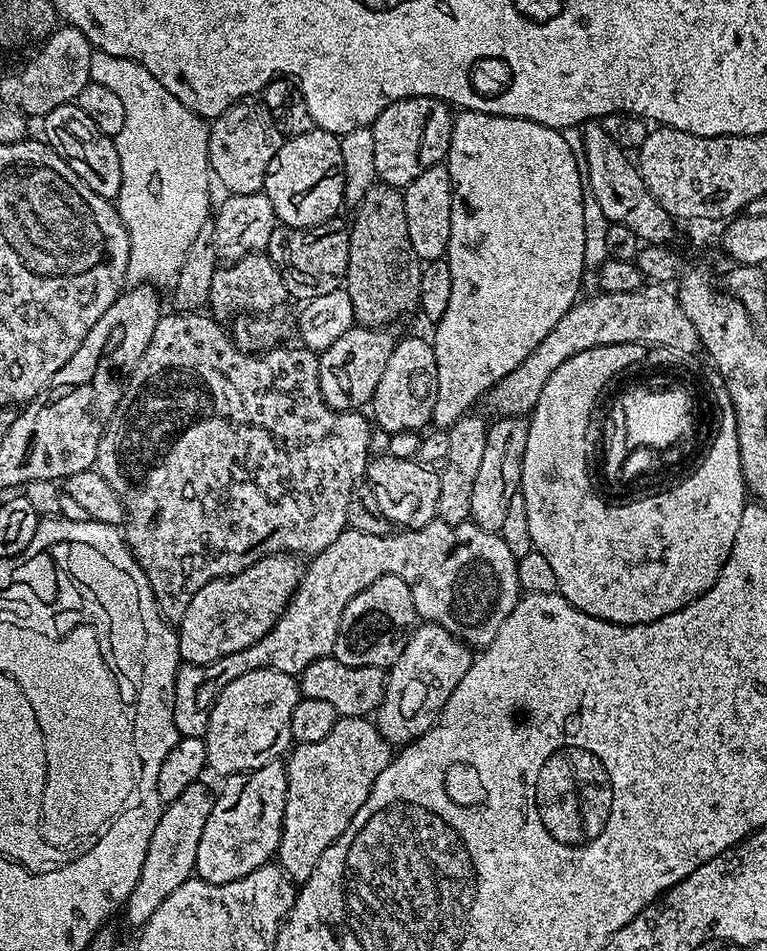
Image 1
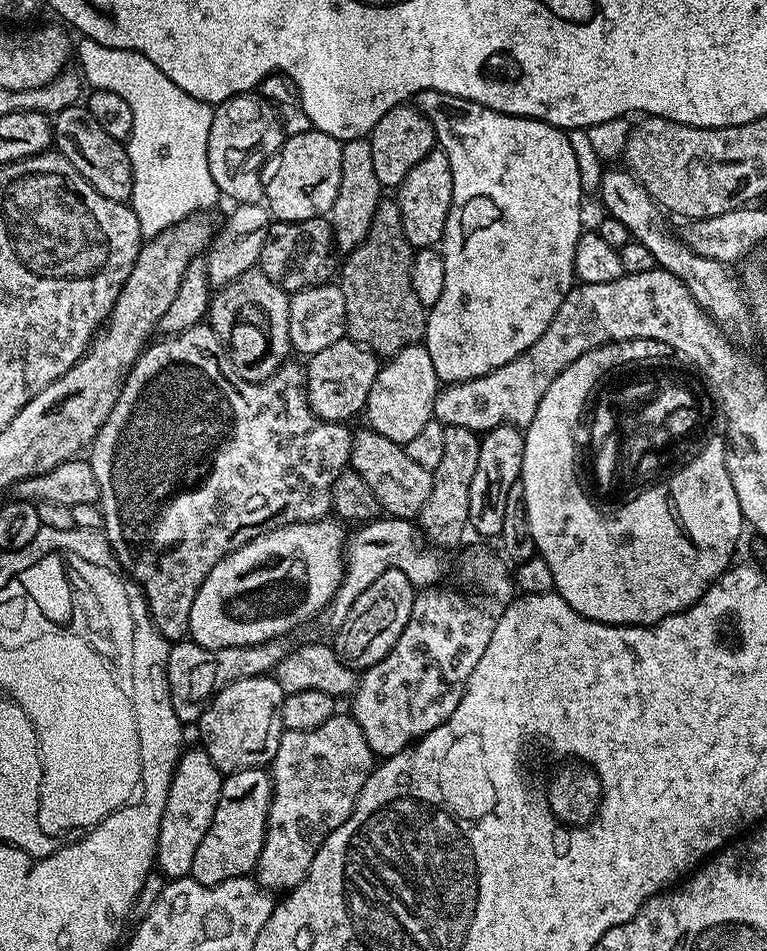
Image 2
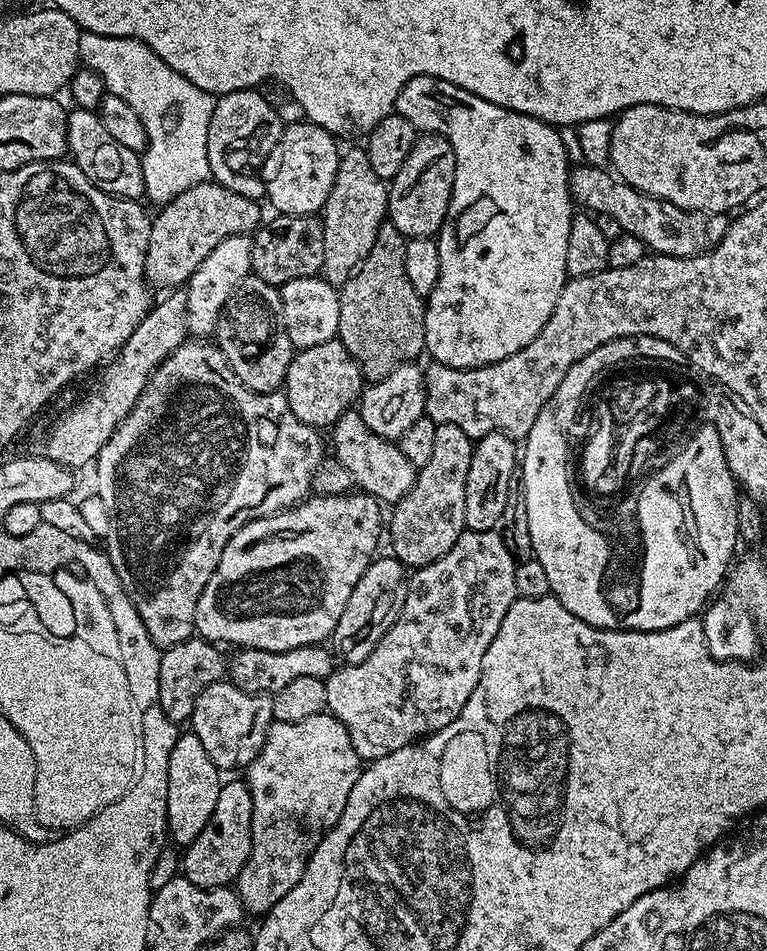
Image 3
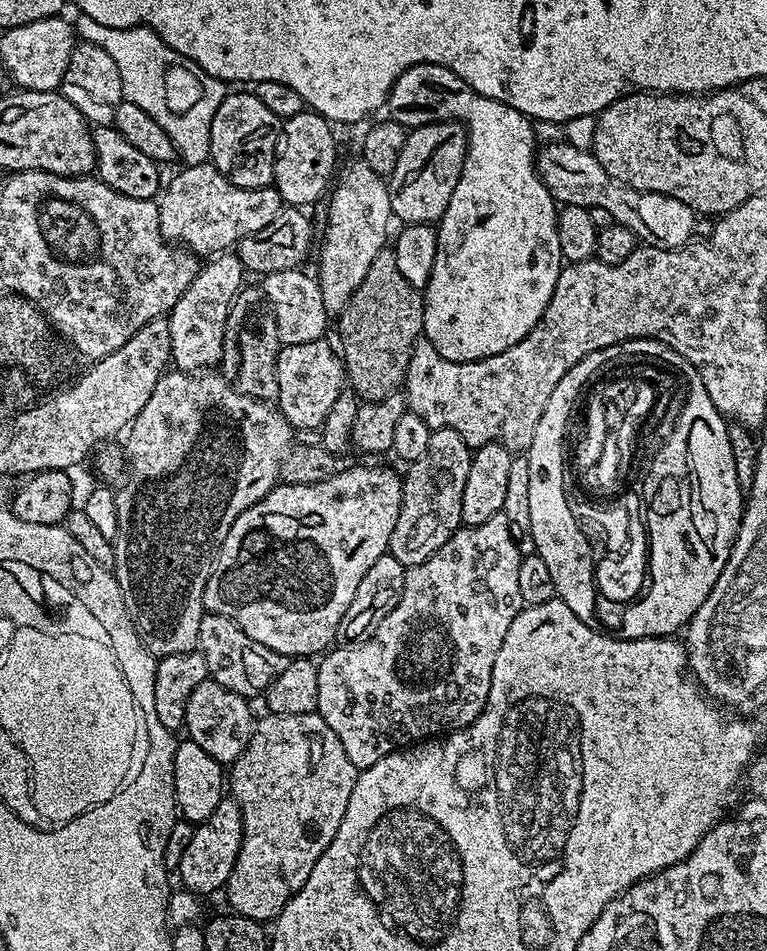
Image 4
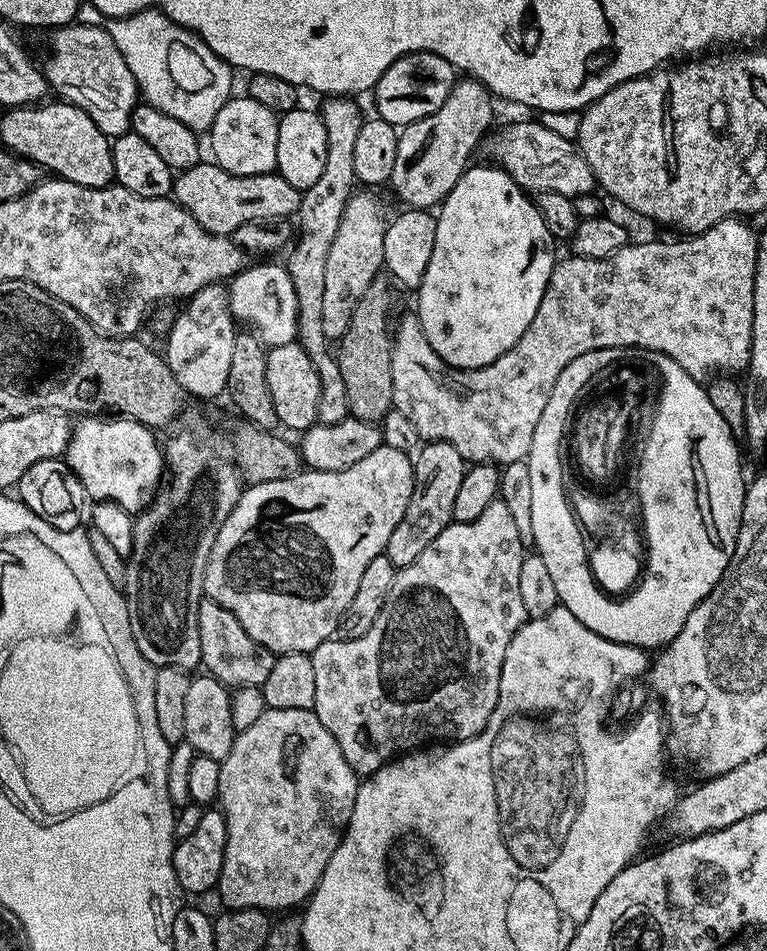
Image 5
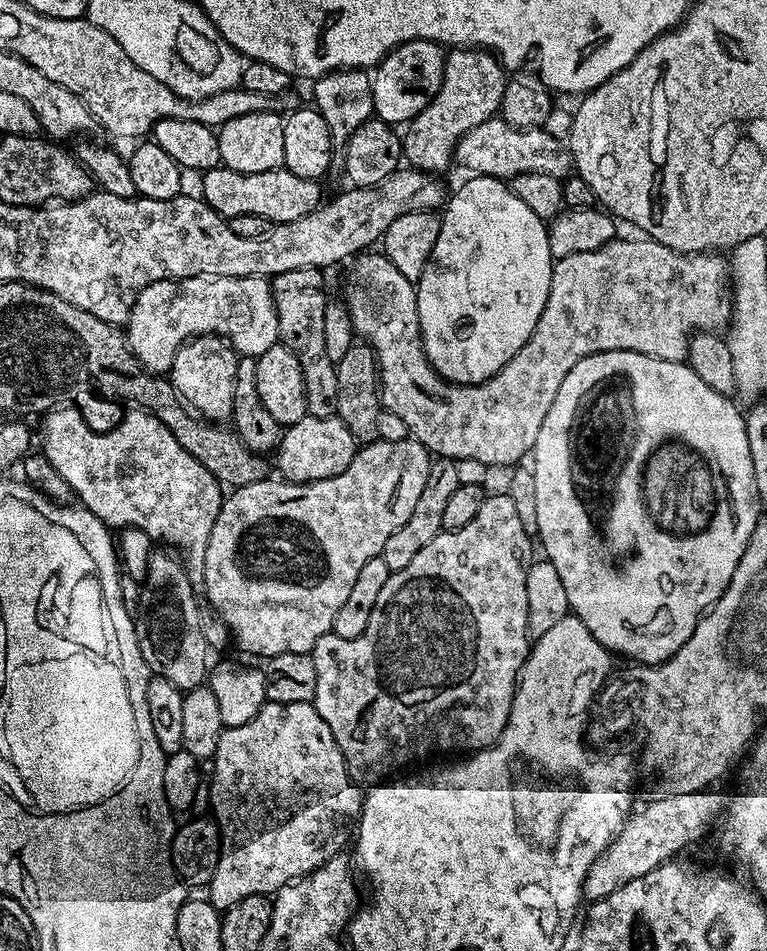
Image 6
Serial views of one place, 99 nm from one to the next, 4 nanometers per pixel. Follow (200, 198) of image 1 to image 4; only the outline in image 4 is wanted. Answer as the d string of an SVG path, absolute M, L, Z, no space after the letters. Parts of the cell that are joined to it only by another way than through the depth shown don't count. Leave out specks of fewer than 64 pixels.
M77 15L74 20L75 35L81 41L102 46L110 58L114 58L114 66L118 66L118 74L122 78L122 90L124 99L142 106L166 134L174 142L179 159L185 165L203 164L210 157L210 126L214 122L214 114L218 106L222 106L226 95L225 81L217 76L206 74L198 68L192 60L187 60L182 54L178 54L154 31L146 26L139 28L107 28L102 22L94 22L94 18Z

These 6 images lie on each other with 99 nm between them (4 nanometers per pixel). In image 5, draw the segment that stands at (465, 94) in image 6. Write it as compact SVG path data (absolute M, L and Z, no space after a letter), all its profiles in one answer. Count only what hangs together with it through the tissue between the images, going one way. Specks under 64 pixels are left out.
M460 78L450 90L450 98L446 98L446 102L442 102L442 106L438 106L438 110L434 110L434 114L417 120L409 119L408 125L405 123L399 129L398 155L394 157L390 188L396 191L397 198L404 203L404 206L432 210L444 203L450 190L454 190L458 178L462 178L462 174L467 172L473 163L472 155L475 154L476 147L479 144L481 147L486 133L493 127L493 125L491 126L492 103L494 103L494 97L485 84L471 78Z

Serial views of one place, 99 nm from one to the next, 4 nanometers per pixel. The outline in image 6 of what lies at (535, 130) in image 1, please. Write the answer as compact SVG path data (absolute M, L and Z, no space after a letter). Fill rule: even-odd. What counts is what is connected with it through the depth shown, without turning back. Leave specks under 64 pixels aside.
M411 40L389 52L371 73L375 119L396 126L399 125L400 108L425 108L430 94L442 86L445 55L445 49L432 40ZM477 175L468 179L472 180L447 197L438 242L434 242L426 270L422 270L420 279L415 281L424 353L430 366L449 384L486 382L526 346L546 306L554 263L545 221L540 220L534 210L529 210L505 181Z

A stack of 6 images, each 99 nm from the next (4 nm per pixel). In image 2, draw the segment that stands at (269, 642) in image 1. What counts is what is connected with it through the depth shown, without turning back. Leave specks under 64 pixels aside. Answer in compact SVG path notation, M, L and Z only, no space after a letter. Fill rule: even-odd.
M377 518L365 523L358 532L350 536L346 544L346 563L344 566L344 581L340 583L340 589L336 592L336 599L330 605L333 625L339 626L346 618L350 606L358 598L378 574L390 568L400 568L406 578L417 589L423 590L435 585L440 576L440 560L431 552L431 547L424 548L425 539L406 518ZM185 638L168 649L168 685L174 714L181 725L195 725L209 700L226 684L232 684L244 676L258 676L275 669L286 655L280 642L255 644L249 648L203 648Z

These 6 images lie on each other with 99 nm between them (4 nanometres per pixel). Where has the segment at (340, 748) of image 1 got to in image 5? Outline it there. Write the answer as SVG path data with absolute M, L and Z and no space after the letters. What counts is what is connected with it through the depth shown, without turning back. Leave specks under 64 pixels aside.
M265 707L261 717L255 719L249 727L237 731L234 746L230 746L230 754L226 754L226 758L219 763L221 772L218 774L216 800L218 811L223 814L226 822L226 858L222 858L222 874L218 885L223 907L228 910L234 908L273 910L272 908L292 908L295 904L303 905L318 886L322 878L322 870L326 870L326 862L330 862L334 850L338 850L340 839L348 828L350 814L354 810L354 798L361 785L355 770L350 766L350 762L346 762L346 758L342 758L342 750L338 750L338 742L334 742L330 730L326 730L326 726L318 722L315 711L278 710L270 707Z

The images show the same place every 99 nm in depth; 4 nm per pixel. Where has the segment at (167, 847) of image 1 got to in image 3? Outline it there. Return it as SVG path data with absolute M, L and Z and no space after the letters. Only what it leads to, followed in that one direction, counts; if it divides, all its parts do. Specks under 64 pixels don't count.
M190 730L181 733L171 751L167 768L167 824L169 837L175 845L188 847L210 820L222 786L220 776L221 769L214 766L198 736Z

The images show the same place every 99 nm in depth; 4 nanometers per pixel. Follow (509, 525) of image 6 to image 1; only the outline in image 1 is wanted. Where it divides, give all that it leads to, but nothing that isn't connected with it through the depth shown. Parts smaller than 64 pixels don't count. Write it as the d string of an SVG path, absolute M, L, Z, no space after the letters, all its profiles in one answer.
M431 622L419 625L409 636L402 654L387 669L384 697L374 713L377 730L393 746L403 746L426 734L440 718L450 694L466 678L474 652L450 630Z

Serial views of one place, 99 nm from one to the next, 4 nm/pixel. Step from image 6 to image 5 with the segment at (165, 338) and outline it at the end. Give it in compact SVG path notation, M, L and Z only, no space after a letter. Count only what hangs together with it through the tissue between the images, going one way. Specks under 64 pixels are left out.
M256 262L256 265L245 267L244 271L232 277L227 285L228 309L232 311L233 317L241 325L247 326L255 332L260 340L268 348L274 346L286 346L297 339L298 330L298 294L294 294L294 282L290 282L290 274L283 263L264 264L268 262Z

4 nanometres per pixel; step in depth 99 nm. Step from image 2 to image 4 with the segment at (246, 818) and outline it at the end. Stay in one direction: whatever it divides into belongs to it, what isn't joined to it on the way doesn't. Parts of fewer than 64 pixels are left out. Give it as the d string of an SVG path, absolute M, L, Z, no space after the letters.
M224 798L211 811L205 821L197 823L193 830L190 846L183 851L178 869L178 876L185 889L195 892L201 898L207 898L211 892L216 892L227 885L230 870L234 870L234 862L242 846L242 810L238 802L231 798Z

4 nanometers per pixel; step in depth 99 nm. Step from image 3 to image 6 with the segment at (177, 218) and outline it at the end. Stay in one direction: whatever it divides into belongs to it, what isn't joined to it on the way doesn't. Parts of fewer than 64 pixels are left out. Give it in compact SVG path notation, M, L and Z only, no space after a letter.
M221 166L203 173L202 180L202 198L216 213L225 218L254 214L266 218L272 224L285 224L294 222L294 218L302 218L315 212L322 203L321 181L298 178L298 174L286 167L261 172L235 172Z

